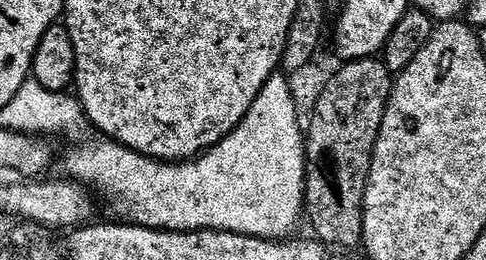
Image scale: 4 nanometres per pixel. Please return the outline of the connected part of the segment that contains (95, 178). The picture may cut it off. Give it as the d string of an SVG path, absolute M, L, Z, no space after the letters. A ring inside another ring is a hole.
M268 80L270 91L266 91L266 99L282 99L282 103L258 103L258 111L254 115L246 115L250 123L239 123L221 143L209 148L205 153L189 161L163 161L140 151L134 151L125 147L113 137L98 137L102 139L86 139L78 143L66 155L65 174L71 180L77 181L87 188L92 189L95 196L102 195L102 199L115 211L117 218L123 223L133 223L135 227L151 227L157 231L227 231L237 235L251 235L257 239L271 241L286 241L298 227L298 222L304 219L304 204L306 201L306 178L307 178L307 148L304 146L304 127L298 124L298 106L296 99L286 99L286 88L282 83L272 83Z

